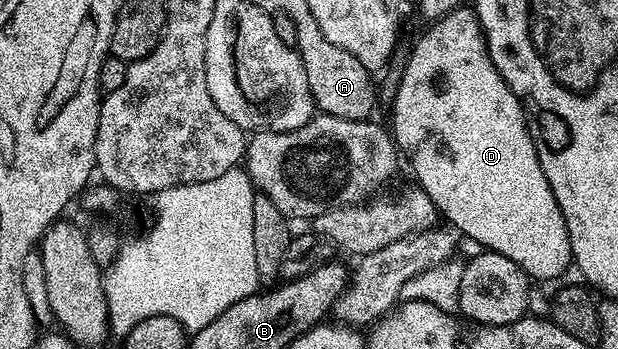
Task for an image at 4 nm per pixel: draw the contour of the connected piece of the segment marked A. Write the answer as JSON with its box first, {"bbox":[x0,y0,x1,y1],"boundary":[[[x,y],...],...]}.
{"bbox":[301,34,376,120],"boundary":[[[321,34],[314,35],[314,56],[303,48],[301,54],[304,74],[308,74],[308,90],[319,113],[349,120],[364,120],[371,115],[376,103],[375,77],[348,50],[340,50],[340,46],[328,42]]]}

